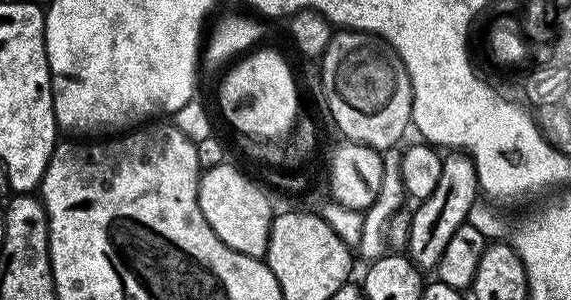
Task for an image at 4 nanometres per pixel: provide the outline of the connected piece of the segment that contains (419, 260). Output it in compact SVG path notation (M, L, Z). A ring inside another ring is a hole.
M447 152L443 156L440 180L436 185L436 190L432 197L423 200L417 204L418 209L412 213L411 229L409 230L409 239L406 246L406 253L418 268L422 271L433 270L443 255L444 247L448 245L448 240L460 227L460 225L469 220L471 209L477 204L480 195L478 185L478 174L476 173L473 159L462 152Z

